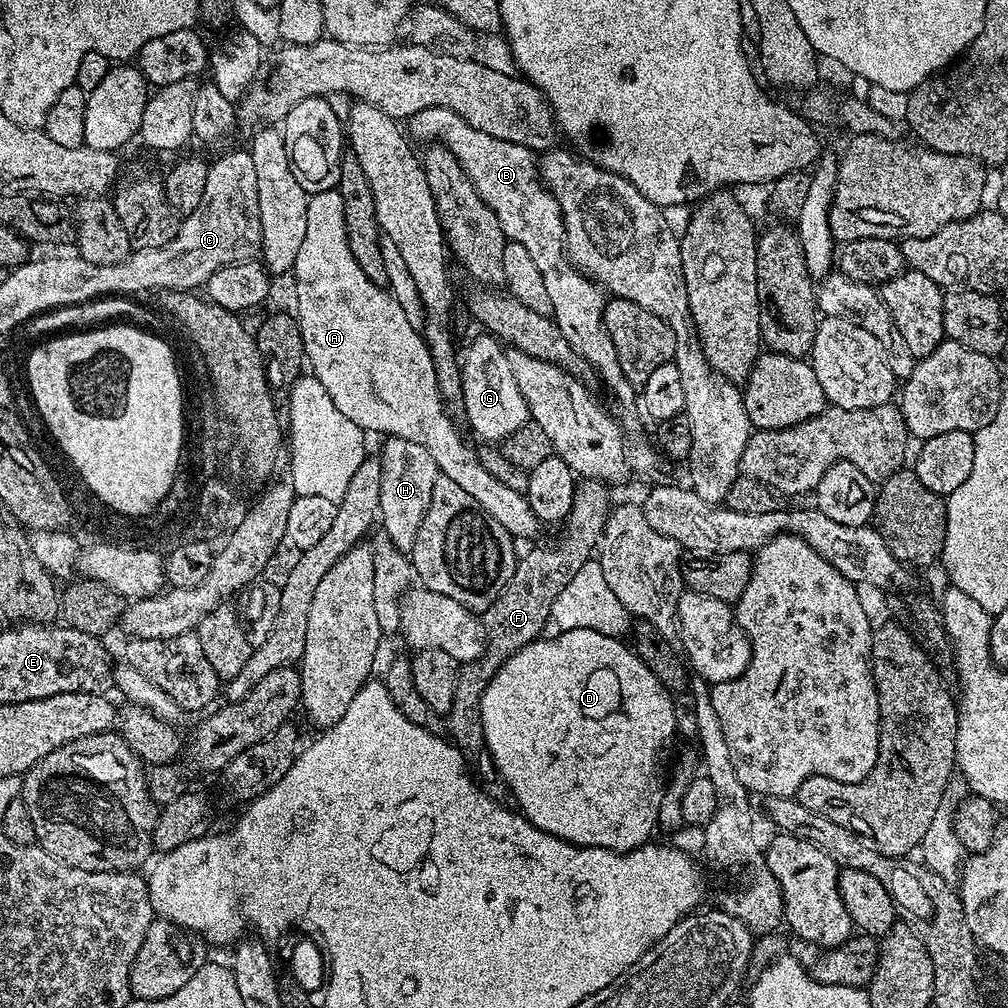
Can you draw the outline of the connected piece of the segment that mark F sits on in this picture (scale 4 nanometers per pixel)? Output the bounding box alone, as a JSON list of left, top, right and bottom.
[446,479,610,809]

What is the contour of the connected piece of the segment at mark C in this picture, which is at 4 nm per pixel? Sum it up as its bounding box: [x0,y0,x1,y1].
[104,150,262,294]

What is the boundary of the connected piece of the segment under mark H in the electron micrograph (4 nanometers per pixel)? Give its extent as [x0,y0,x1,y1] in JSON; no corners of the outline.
[378,436,440,550]

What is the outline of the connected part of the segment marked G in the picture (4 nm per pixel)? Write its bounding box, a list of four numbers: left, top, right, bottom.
[461,332,529,442]

